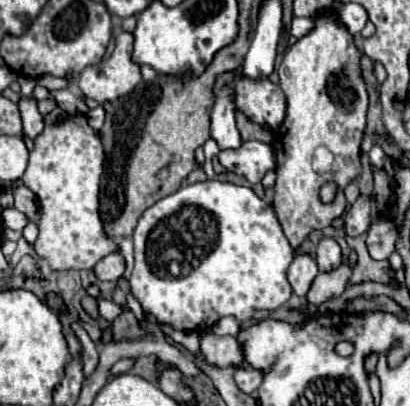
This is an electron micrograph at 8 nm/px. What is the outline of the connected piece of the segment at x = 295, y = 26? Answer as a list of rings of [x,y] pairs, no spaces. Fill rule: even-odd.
[[[306,17],[306,19],[294,19],[290,33],[292,33],[296,39],[300,39],[300,37],[306,35],[310,29],[312,29],[312,19],[310,19],[310,17]]]

